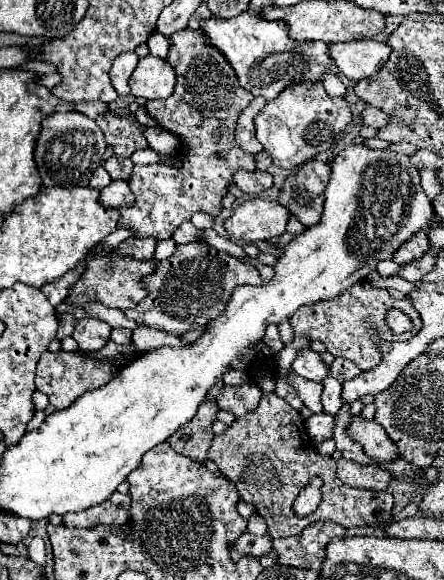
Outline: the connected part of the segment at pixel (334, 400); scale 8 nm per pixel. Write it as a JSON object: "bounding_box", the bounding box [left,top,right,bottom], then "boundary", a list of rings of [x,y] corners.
{"bounding_box":[321,373,343,415],"boundary":[[[329,373],[321,381],[321,385],[323,385],[323,393],[321,393],[323,411],[335,415],[341,409],[341,405],[343,405],[343,401],[341,401],[341,383],[335,377],[331,377],[331,373]]]}

